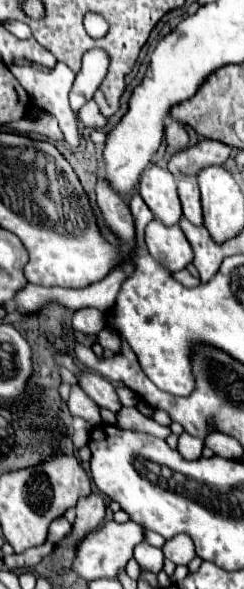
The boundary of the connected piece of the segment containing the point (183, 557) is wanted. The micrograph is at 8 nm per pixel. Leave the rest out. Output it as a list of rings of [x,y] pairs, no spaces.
[[[183,533],[175,535],[163,545],[163,555],[171,559],[175,565],[187,565],[191,559],[197,557],[193,539],[189,539],[189,535],[183,535]]]

